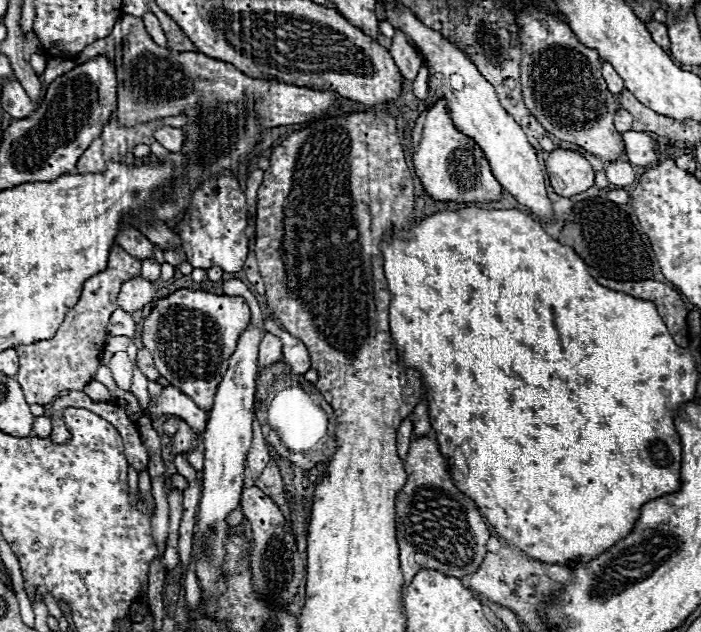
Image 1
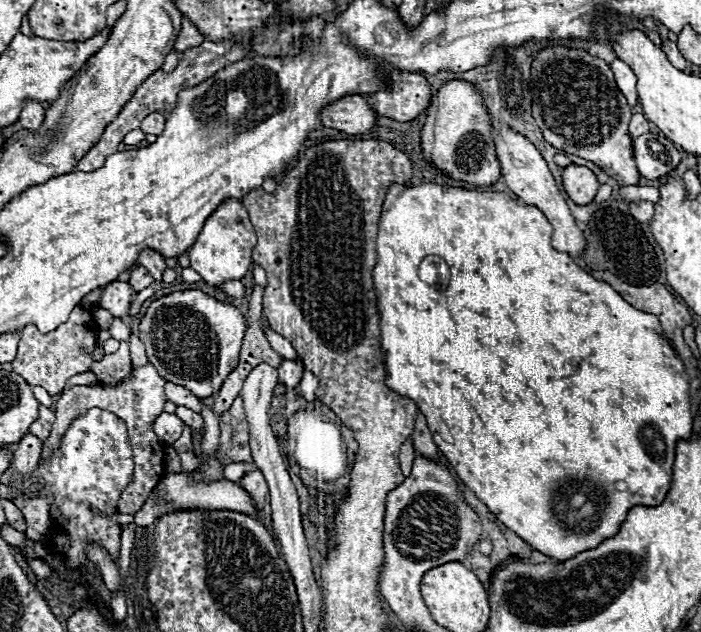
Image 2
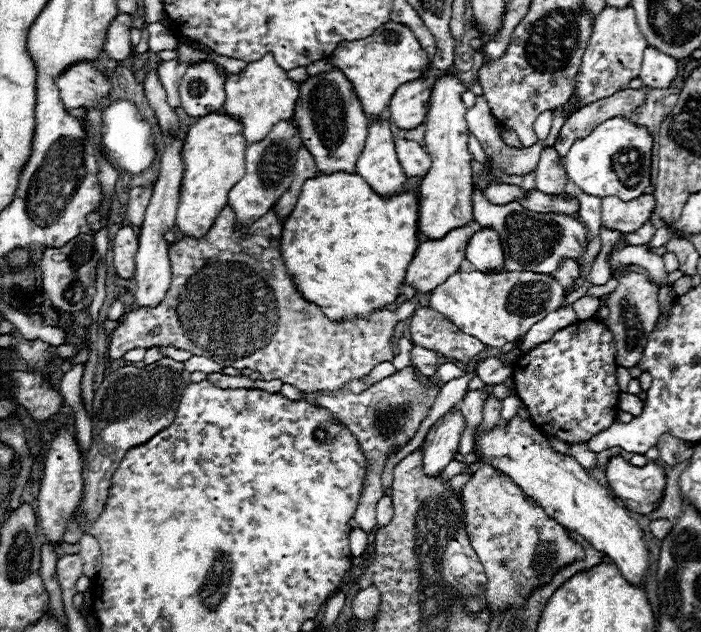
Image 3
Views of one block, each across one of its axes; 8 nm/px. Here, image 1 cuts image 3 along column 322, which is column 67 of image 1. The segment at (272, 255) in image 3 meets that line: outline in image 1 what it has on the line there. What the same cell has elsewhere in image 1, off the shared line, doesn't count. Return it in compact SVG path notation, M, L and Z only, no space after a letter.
M114 246L108 258L108 268L84 282L84 290L78 304L66 314L56 336L52 340L38 340L32 344L16 346L16 352L20 356L16 380L20 382L28 404L50 404L60 392L84 390L84 386L92 382L108 338L106 324L112 312L118 308L116 298L120 286L136 276L140 276L140 260L126 254L120 246Z

